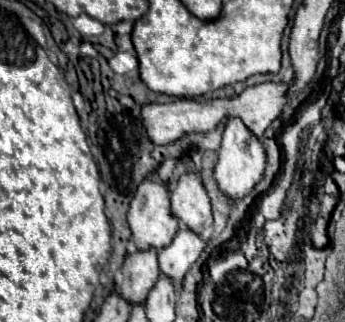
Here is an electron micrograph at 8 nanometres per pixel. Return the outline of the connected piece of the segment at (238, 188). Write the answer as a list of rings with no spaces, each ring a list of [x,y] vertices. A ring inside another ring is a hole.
[[[228,119],[226,129],[222,133],[222,145],[218,151],[220,159],[214,171],[214,177],[220,185],[220,189],[232,197],[232,199],[240,199],[246,193],[252,191],[252,187],[264,177],[266,171],[266,163],[268,163],[268,155],[264,149],[264,143],[260,137],[256,137],[244,123],[242,119]]]

